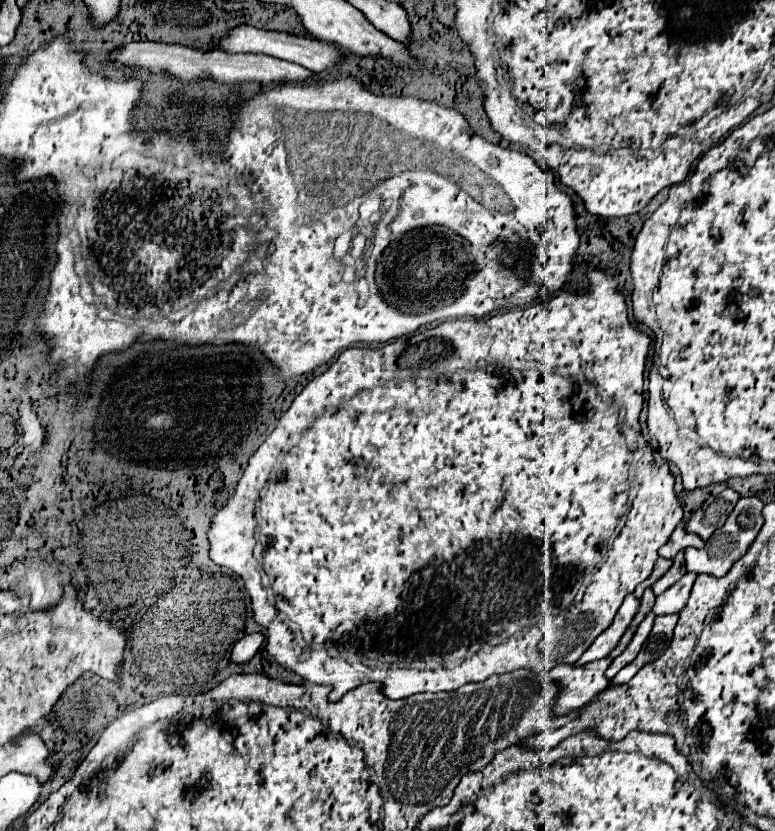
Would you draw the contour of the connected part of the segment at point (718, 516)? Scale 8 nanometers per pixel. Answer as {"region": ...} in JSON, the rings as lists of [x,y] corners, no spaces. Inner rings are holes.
{"region":[[[725,488],[717,498],[703,502],[703,506],[695,510],[693,516],[687,520],[685,528],[693,534],[699,534],[703,540],[709,540],[711,534],[725,524],[725,516],[733,512],[739,498],[741,498],[739,492]]]}

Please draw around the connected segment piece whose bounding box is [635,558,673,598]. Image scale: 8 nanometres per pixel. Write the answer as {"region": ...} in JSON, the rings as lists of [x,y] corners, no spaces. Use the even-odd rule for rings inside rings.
{"region":[[[659,558],[659,562],[655,564],[655,570],[653,570],[653,574],[647,578],[647,582],[643,582],[639,588],[635,588],[637,596],[641,598],[643,592],[645,592],[645,588],[651,588],[651,586],[653,586],[653,584],[655,584],[655,582],[657,582],[657,580],[659,580],[659,578],[669,570],[669,568],[671,568],[671,564],[673,564],[673,562],[667,560],[667,558]]]}

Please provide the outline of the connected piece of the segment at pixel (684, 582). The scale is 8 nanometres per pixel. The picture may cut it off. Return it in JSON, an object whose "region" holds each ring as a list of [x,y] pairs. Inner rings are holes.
{"region":[[[689,572],[679,582],[675,582],[669,590],[665,590],[661,596],[657,596],[653,612],[655,614],[675,614],[675,612],[681,612],[681,608],[685,608],[685,604],[689,600],[689,592],[691,592],[691,586],[693,586],[695,578],[697,576],[693,572]]]}

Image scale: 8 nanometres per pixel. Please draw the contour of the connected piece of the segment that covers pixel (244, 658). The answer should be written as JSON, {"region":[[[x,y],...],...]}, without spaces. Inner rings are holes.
{"region":[[[261,632],[247,634],[245,638],[241,638],[241,640],[233,646],[231,662],[237,662],[237,664],[249,662],[249,660],[257,654],[257,650],[261,648],[261,644],[263,644],[263,634],[261,634]]]}

